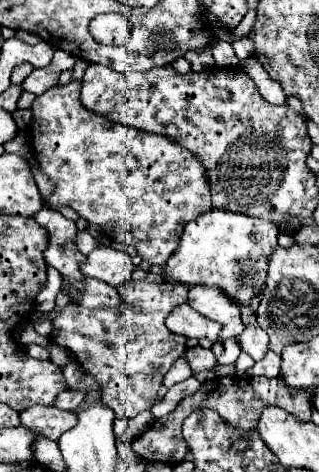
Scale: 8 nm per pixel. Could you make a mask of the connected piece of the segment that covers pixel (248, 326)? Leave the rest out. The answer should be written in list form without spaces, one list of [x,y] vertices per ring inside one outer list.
[[[239,306],[241,308],[241,318],[245,324],[245,332],[239,336],[241,340],[241,350],[247,352],[255,362],[263,360],[263,356],[269,352],[269,338],[267,332],[259,328],[255,314],[251,312],[249,306]]]

